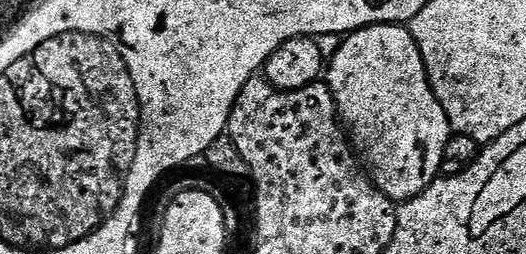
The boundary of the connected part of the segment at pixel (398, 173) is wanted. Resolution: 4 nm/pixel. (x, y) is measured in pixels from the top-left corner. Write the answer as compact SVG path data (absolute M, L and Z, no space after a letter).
M375 23L373 27L364 27L361 31L353 31L341 43L344 44L333 55L331 52L330 62L326 67L326 82L336 102L336 113L340 116L340 122L354 148L355 154L359 156L363 166L370 172L370 178L376 184L377 189L382 193L386 193L386 197L393 201L413 199L415 195L421 195L441 174L446 145L450 138L448 118L438 101L438 97L434 93L434 89L430 85L428 70L422 61L422 53L414 41L411 30L407 26L394 23Z

